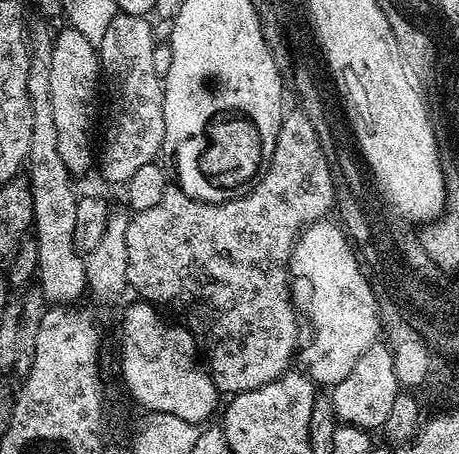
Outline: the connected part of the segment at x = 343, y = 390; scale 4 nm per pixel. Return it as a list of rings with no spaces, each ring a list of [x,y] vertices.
[[[380,343],[366,350],[364,357],[356,361],[352,373],[332,388],[329,397],[339,424],[351,423],[353,427],[381,429],[384,421],[388,421],[392,401],[396,401],[398,394],[400,384],[393,365],[393,354],[386,343]]]

